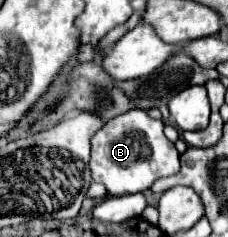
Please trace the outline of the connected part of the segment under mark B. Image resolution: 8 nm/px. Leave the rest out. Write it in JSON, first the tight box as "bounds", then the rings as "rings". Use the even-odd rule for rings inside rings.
{"bounds":[90,109,180,197],"rings":[[[142,109],[126,111],[104,123],[92,137],[90,171],[96,183],[102,183],[112,197],[132,195],[148,191],[148,187],[160,179],[178,173],[180,155],[172,141],[164,135],[164,123],[152,119]]]}

